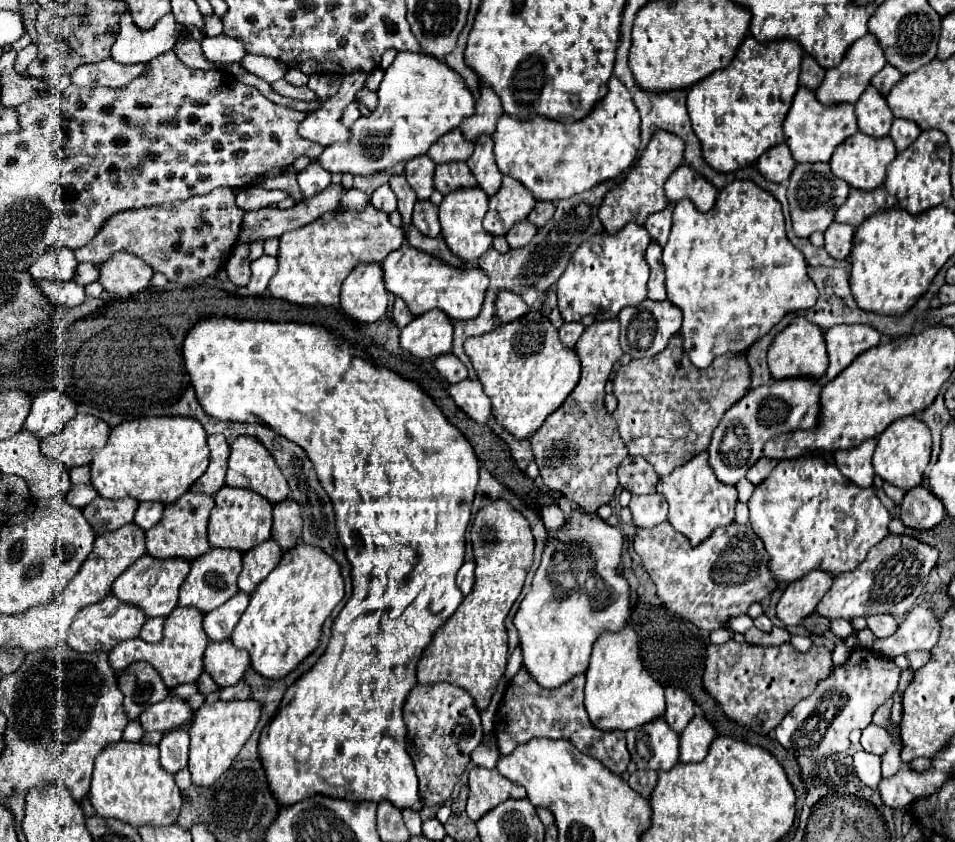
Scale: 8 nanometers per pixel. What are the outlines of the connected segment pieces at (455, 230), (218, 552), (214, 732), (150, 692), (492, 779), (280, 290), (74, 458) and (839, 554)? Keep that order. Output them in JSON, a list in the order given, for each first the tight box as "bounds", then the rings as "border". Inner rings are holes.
[{"bounds":[440,185,492,265],"border":[[[478,185],[454,189],[440,203],[442,237],[444,237],[446,245],[450,247],[450,251],[470,265],[474,265],[478,261],[478,257],[492,245],[492,233],[488,233],[482,227],[482,219],[484,219],[486,209],[488,209],[488,195]]]},{"bounds":[178,547,242,613],"border":[[[212,547],[208,553],[204,553],[202,557],[196,557],[192,561],[192,569],[180,587],[178,605],[180,607],[196,607],[202,613],[216,609],[218,605],[222,605],[224,601],[228,601],[230,597],[234,597],[238,593],[236,579],[238,579],[240,571],[242,571],[242,553],[238,549]]]},{"bounds":[188,699,262,785],"border":[[[254,699],[244,701],[216,701],[204,703],[192,719],[188,729],[190,733],[190,751],[188,751],[188,769],[192,773],[194,785],[212,785],[236,759],[248,737],[252,735],[254,727],[260,721],[262,707]]]},{"bounds":[120,661,170,719],"border":[[[144,661],[128,665],[120,675],[120,691],[124,693],[124,709],[130,719],[140,717],[144,709],[162,701],[170,691],[156,669]]]},{"bounds":[466,767,526,821],"border":[[[474,767],[468,775],[468,805],[466,813],[470,819],[478,821],[484,813],[488,813],[492,807],[506,799],[520,799],[526,797],[524,789],[506,777],[500,777],[496,769],[480,769]]]},{"bounds":[268,205,404,305],"border":[[[366,205],[364,211],[342,207],[336,213],[326,213],[312,225],[304,225],[280,237],[278,271],[270,279],[268,289],[272,297],[298,305],[338,305],[340,287],[354,265],[360,261],[382,263],[402,241],[404,231],[394,227],[388,213],[374,209],[374,205]]]},{"bounds":[40,413,110,469],"border":[[[78,413],[64,425],[62,431],[42,439],[40,449],[66,469],[72,469],[90,463],[106,445],[108,435],[110,427],[104,419]]]},{"bounds":[750,457,890,585],"border":[[[798,457],[798,459],[782,459],[776,469],[756,485],[750,501],[750,525],[756,529],[756,535],[762,537],[768,555],[770,569],[776,577],[778,585],[788,585],[812,569],[824,569],[832,575],[856,569],[868,555],[868,551],[880,543],[888,535],[890,513],[880,503],[872,487],[858,487],[848,481],[836,465],[828,465],[820,457]]]}]

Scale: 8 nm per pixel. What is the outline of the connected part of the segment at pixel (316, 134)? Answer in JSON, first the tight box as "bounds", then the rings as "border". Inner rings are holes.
{"bounds":[300,71,370,147],"border":[[[354,71],[344,77],[344,83],[340,87],[340,93],[332,99],[328,99],[320,109],[310,113],[300,123],[300,135],[320,143],[322,147],[328,147],[332,143],[346,143],[352,139],[350,127],[344,125],[342,115],[344,109],[354,101],[354,95],[358,89],[364,87],[366,79],[370,77],[370,71]]]}

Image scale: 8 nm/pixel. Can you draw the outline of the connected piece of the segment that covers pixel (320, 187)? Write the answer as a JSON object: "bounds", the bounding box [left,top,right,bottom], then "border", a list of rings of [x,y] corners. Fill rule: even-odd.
{"bounds":[298,161,330,199],"border":[[[314,161],[308,169],[298,173],[298,185],[300,185],[302,195],[308,199],[314,193],[320,193],[320,191],[324,191],[330,185],[330,173],[324,171],[318,165],[318,161]]]}

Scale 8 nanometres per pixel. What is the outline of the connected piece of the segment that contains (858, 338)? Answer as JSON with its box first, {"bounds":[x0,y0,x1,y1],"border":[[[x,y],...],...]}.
{"bounds":[826,325,880,381],"border":[[[836,325],[826,331],[826,345],[830,365],[826,369],[826,381],[832,381],[844,371],[860,353],[880,343],[880,333],[870,325]]]}

